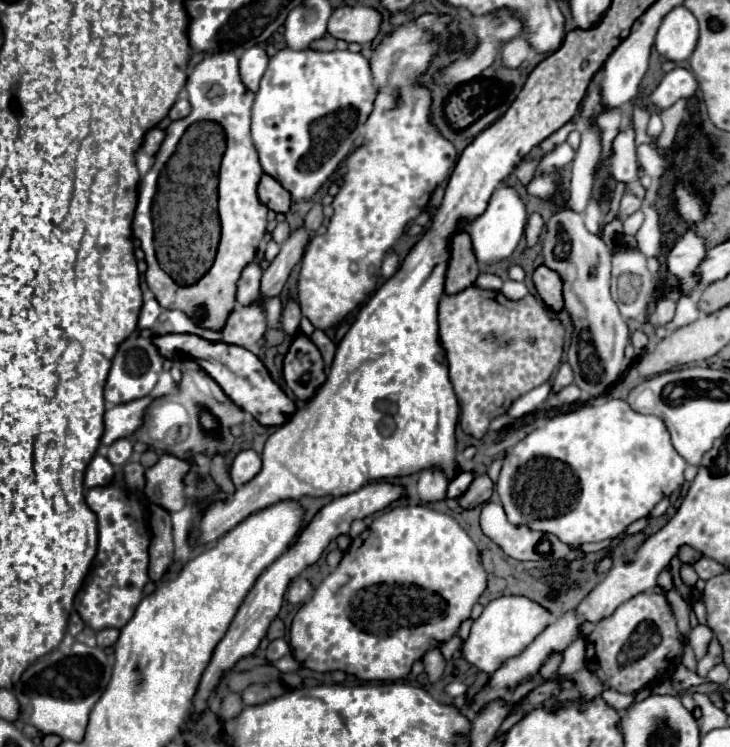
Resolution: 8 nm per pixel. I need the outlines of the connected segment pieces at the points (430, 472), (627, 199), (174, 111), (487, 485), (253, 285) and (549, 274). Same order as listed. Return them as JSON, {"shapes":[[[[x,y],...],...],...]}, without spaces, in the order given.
{"shapes":[[[[426,469],[420,473],[420,479],[418,479],[418,497],[424,503],[444,501],[446,491],[448,491],[448,483],[450,481],[444,477],[444,473],[440,473],[436,469]]],[[[626,193],[624,197],[622,197],[622,201],[620,201],[620,219],[618,221],[622,221],[622,219],[626,219],[626,217],[630,217],[632,213],[636,213],[636,211],[640,211],[640,207],[642,207],[642,201],[636,197],[636,195],[630,195],[630,193]]],[[[180,95],[180,99],[172,105],[172,109],[170,109],[170,113],[168,113],[168,117],[174,121],[174,119],[182,119],[182,117],[186,117],[188,113],[190,113],[190,101],[188,101],[188,97],[186,95]]],[[[480,475],[480,477],[474,477],[474,481],[470,483],[470,487],[466,489],[466,493],[462,493],[458,497],[458,503],[462,509],[474,509],[482,503],[486,503],[492,495],[492,487],[494,483],[490,481],[488,475]]],[[[252,263],[244,269],[244,273],[238,281],[238,293],[236,293],[238,305],[248,307],[248,305],[258,301],[258,297],[260,297],[260,277],[262,277],[262,269],[260,269],[258,263]]],[[[546,265],[536,267],[534,275],[534,285],[538,295],[542,297],[542,301],[552,309],[552,311],[560,311],[564,307],[564,299],[562,299],[562,279],[556,271],[548,269]]]]}

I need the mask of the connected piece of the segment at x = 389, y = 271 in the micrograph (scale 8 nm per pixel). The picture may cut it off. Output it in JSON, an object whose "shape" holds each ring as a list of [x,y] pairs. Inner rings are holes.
{"shape":[[[388,253],[386,257],[384,257],[384,263],[382,263],[382,277],[384,279],[388,279],[388,277],[392,277],[394,273],[396,273],[396,269],[398,269],[398,255],[396,253]]]}

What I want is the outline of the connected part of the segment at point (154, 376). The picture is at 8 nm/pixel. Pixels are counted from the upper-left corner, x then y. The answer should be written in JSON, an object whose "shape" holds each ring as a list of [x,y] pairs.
{"shape":[[[128,337],[116,351],[112,359],[112,367],[104,385],[104,399],[110,403],[128,403],[134,399],[148,397],[158,383],[158,375],[162,371],[162,357],[150,339],[144,337]]]}

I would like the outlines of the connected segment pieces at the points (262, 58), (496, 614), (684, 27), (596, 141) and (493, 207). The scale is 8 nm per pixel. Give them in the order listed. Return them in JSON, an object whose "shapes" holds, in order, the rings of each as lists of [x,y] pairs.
{"shapes":[[[[254,45],[246,49],[240,57],[240,77],[250,91],[258,91],[260,79],[268,67],[268,55],[262,47]]],[[[498,597],[490,601],[482,615],[472,623],[470,637],[462,645],[462,655],[468,663],[476,665],[484,673],[494,673],[508,659],[518,657],[548,625],[552,623],[552,613],[540,603],[528,597]]],[[[686,7],[672,9],[656,35],[656,49],[670,61],[686,61],[698,43],[698,21]]],[[[588,125],[582,127],[582,143],[572,161],[572,179],[570,179],[570,207],[582,213],[588,205],[596,167],[600,163],[600,133]]],[[[502,183],[494,191],[494,195],[488,203],[488,209],[478,219],[474,219],[468,227],[468,235],[472,239],[472,249],[476,253],[476,259],[484,265],[490,265],[490,263],[498,263],[498,261],[504,261],[506,257],[510,257],[524,235],[526,219],[528,219],[526,209],[524,209],[524,203],[522,203],[516,187],[510,189],[510,187],[506,187],[506,183]]]]}

